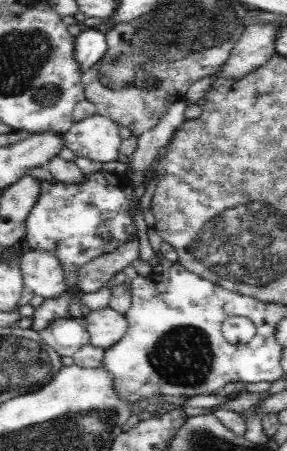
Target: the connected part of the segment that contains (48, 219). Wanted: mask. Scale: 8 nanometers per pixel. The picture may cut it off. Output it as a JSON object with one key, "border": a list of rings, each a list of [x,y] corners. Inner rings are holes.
{"border":[[[105,171],[87,175],[83,184],[65,184],[41,180],[39,200],[27,216],[26,234],[22,246],[26,250],[55,251],[63,264],[69,291],[76,292],[77,270],[127,244],[136,232],[131,205],[134,190],[123,177]]]}

